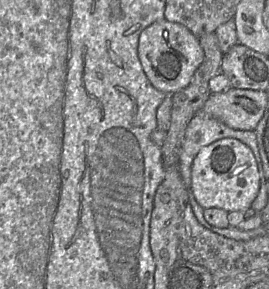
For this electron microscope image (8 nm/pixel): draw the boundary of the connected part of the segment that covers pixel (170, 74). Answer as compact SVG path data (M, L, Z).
M165 19L145 28L138 41L138 57L151 84L159 91L173 95L191 82L204 59L199 38L183 25Z

